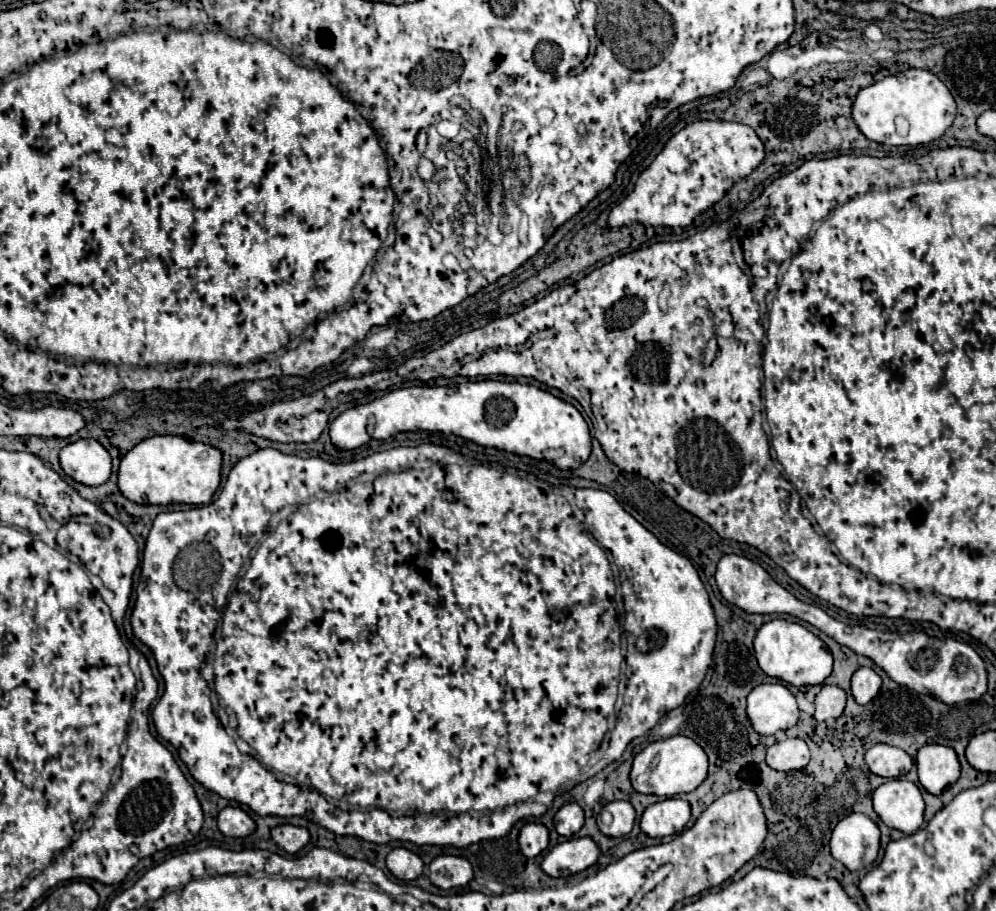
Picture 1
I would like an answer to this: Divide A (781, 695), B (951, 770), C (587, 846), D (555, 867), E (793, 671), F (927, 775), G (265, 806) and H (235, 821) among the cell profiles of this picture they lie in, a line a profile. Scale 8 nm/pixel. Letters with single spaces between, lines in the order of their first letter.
A
B F
C D
E
G
H

